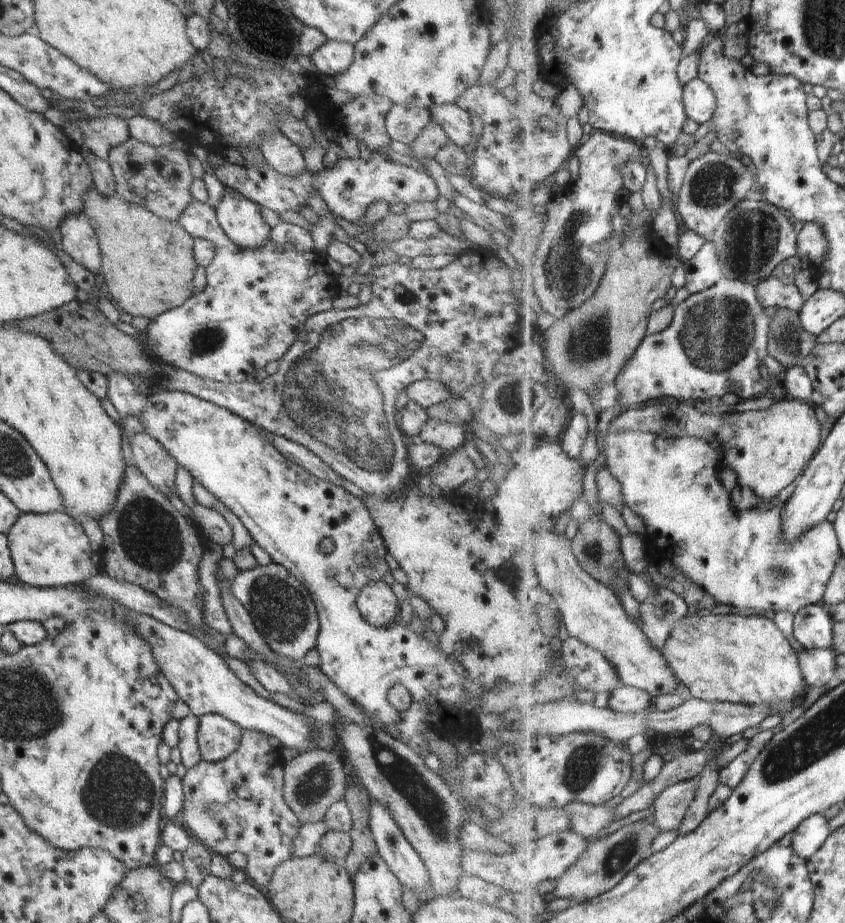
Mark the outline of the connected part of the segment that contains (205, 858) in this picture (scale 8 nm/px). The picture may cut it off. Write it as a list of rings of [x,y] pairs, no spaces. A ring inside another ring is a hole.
[[[193,839],[191,845],[183,852],[182,865],[185,868],[186,881],[196,890],[211,874],[212,852],[210,852],[200,841]]]

